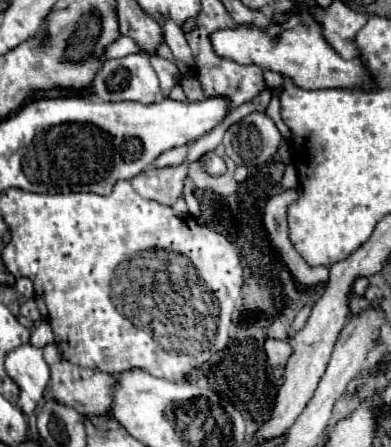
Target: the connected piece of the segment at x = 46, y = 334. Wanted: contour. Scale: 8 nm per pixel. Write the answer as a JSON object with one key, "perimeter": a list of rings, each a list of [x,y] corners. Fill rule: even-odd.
{"perimeter":[[[40,323],[40,325],[32,331],[32,335],[30,335],[30,343],[42,343],[42,347],[44,347],[48,341],[54,341],[52,329],[50,329],[48,323]]]}

